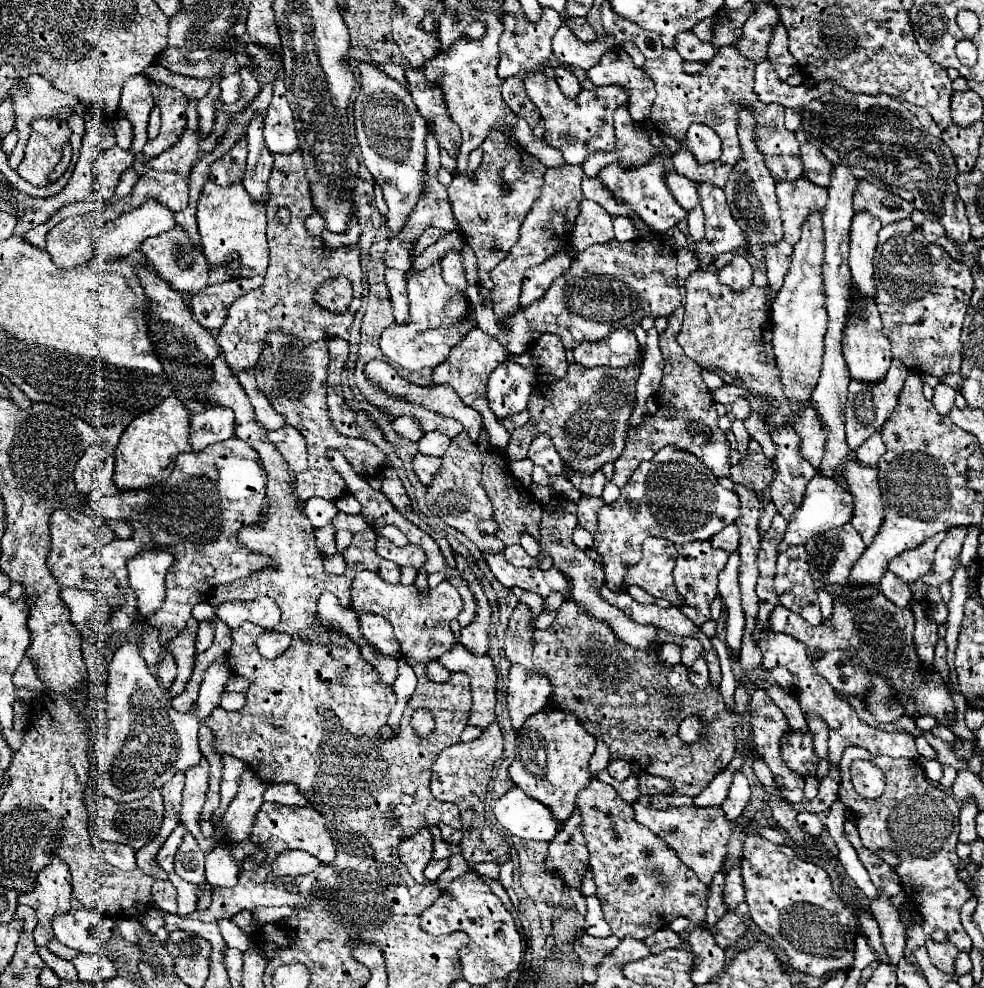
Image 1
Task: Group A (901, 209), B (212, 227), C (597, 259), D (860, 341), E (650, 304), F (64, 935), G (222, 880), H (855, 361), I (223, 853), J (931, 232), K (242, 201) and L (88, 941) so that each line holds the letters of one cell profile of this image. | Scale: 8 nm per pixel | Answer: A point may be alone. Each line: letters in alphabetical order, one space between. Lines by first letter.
A
B K
C E
D H
F L
G I
J

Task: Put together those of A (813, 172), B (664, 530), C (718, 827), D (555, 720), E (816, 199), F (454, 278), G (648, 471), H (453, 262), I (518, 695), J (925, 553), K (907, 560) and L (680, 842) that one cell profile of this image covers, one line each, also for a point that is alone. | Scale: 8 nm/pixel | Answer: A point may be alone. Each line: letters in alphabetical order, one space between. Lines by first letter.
A
B G
C L
D
E
F H
I
J K

